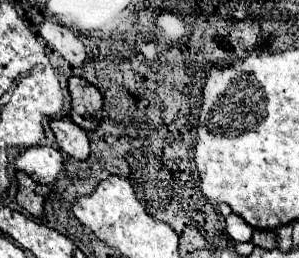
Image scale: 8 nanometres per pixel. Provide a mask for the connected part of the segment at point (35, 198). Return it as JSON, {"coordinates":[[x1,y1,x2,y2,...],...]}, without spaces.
{"coordinates":[[16,171,16,179,18,179,18,193,16,193,18,205,36,217,42,217,44,199,48,197,48,187,32,181,22,171]]}

